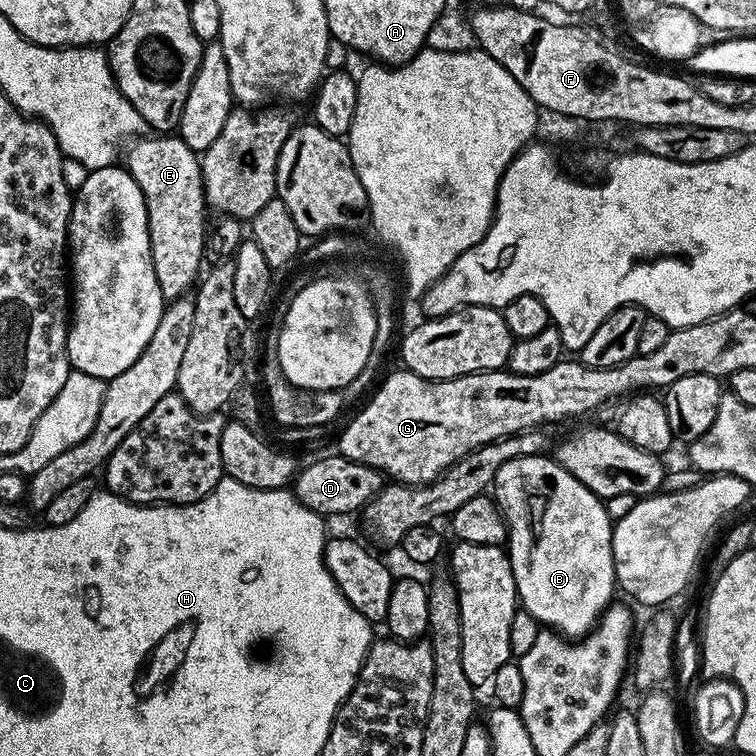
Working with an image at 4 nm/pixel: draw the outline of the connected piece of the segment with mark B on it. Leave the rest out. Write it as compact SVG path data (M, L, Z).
M547 455L523 456L506 462L506 466L498 470L491 491L508 522L506 551L523 611L525 608L540 626L551 626L572 638L591 632L605 608L613 603L612 591L615 593L618 588L612 553L614 520L604 509L605 501Z

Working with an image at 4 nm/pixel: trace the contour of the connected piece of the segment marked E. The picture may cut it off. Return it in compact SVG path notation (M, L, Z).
M148 134L133 139L127 148L126 167L142 190L148 211L154 278L158 278L165 301L171 302L197 283L200 264L205 263L206 201L200 156L176 134Z

